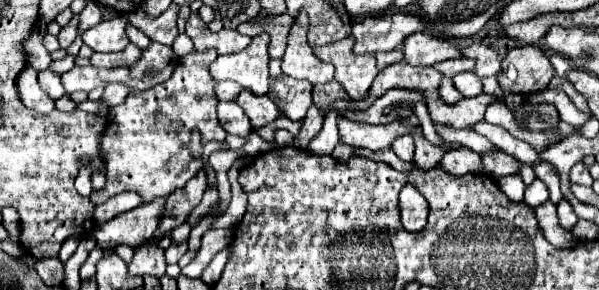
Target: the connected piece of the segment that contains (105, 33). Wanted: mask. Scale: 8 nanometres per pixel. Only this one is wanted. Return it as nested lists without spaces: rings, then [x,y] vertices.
[[[115,16],[111,20],[103,20],[97,26],[89,28],[81,38],[93,52],[121,52],[129,40],[125,36],[127,16]]]

